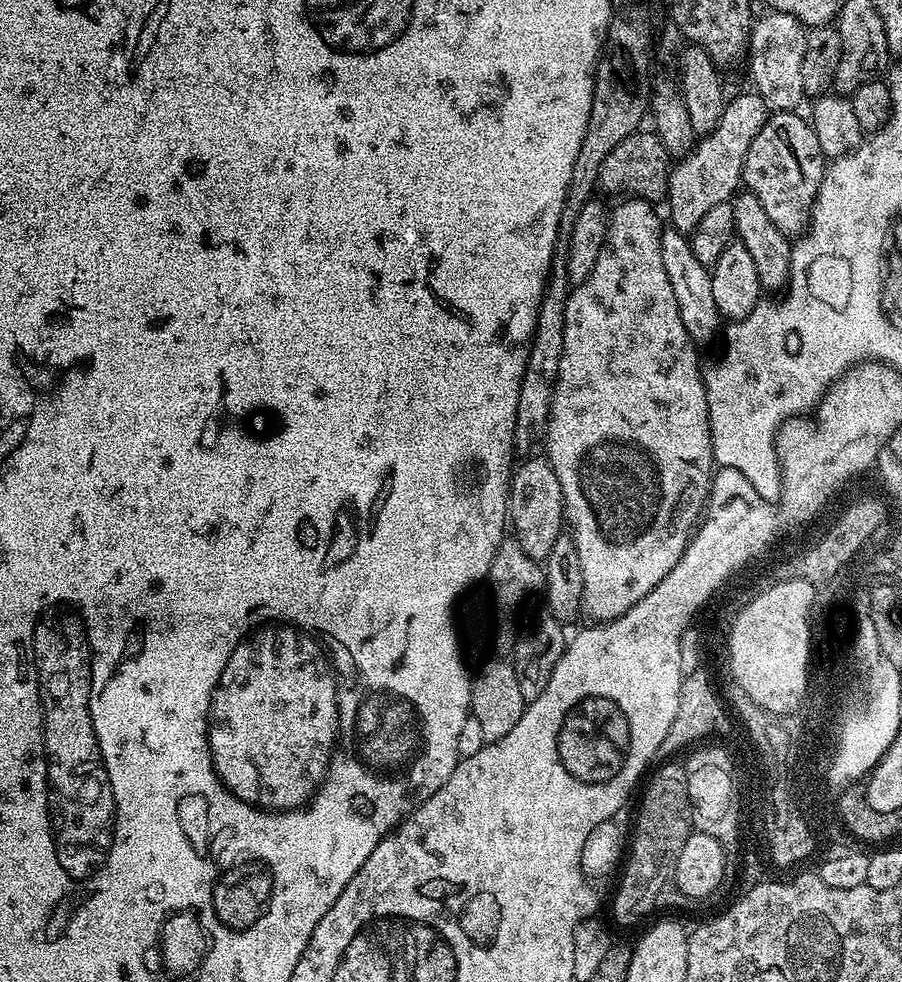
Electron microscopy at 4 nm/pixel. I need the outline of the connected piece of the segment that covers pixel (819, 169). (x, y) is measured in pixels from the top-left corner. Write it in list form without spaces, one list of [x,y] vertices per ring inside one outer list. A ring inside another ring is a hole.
[[[777,111],[769,115],[754,142],[750,142],[750,150],[744,156],[742,177],[743,187],[762,204],[770,222],[789,238],[799,237],[807,229],[820,179],[826,171],[811,123],[796,115],[795,111]]]

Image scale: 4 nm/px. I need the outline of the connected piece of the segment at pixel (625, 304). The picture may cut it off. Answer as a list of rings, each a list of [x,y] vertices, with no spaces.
[[[624,198],[619,203],[616,209],[611,209],[608,238],[604,242],[604,249],[600,251],[598,262],[594,262],[594,270],[588,275],[586,282],[575,285],[569,291],[564,304],[564,333],[560,361],[556,380],[552,385],[547,425],[542,432],[545,452],[543,455],[554,472],[554,478],[558,478],[566,528],[570,533],[572,545],[576,547],[584,587],[582,608],[585,613],[589,612],[593,616],[591,619],[596,622],[616,620],[622,614],[626,614],[626,610],[630,610],[639,600],[646,598],[646,594],[650,594],[650,590],[654,590],[654,586],[658,586],[658,582],[662,582],[662,578],[666,578],[666,574],[674,570],[678,558],[682,558],[688,541],[701,519],[714,475],[706,380],[702,372],[700,376],[700,364],[696,361],[697,345],[693,344],[686,334],[686,326],[682,326],[678,304],[674,302],[674,290],[670,290],[668,275],[662,266],[662,223],[660,224],[655,210],[652,209],[655,207],[649,201]]]

